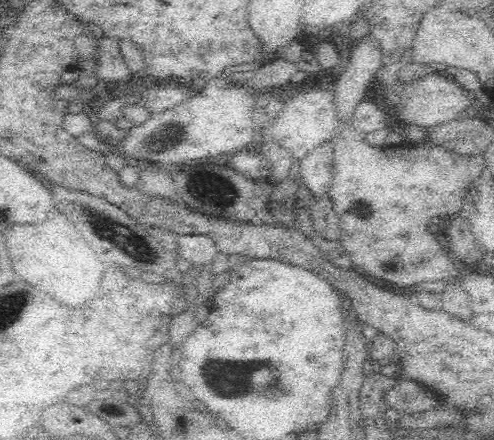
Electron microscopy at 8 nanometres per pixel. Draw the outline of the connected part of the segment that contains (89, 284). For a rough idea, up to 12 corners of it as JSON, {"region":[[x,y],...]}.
{"region":[[58,210],[6,230],[13,273],[62,304],[98,298],[100,262]]}

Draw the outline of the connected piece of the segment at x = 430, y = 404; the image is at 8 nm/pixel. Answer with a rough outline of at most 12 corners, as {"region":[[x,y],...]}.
{"region":[[403,379],[384,392],[388,408],[404,414],[439,406],[434,391]]}

